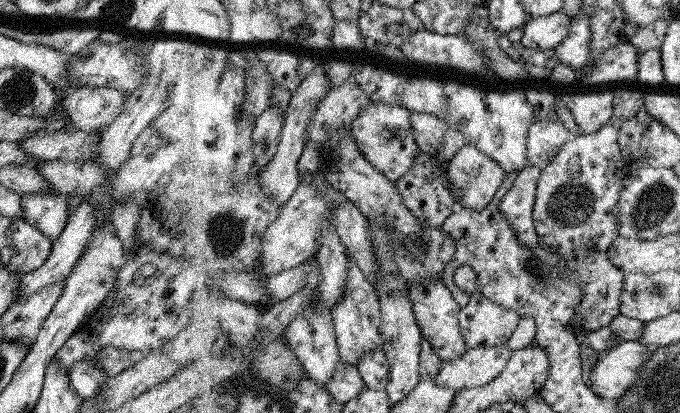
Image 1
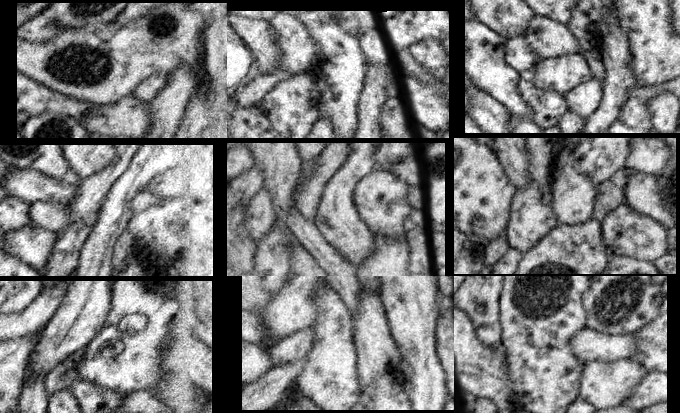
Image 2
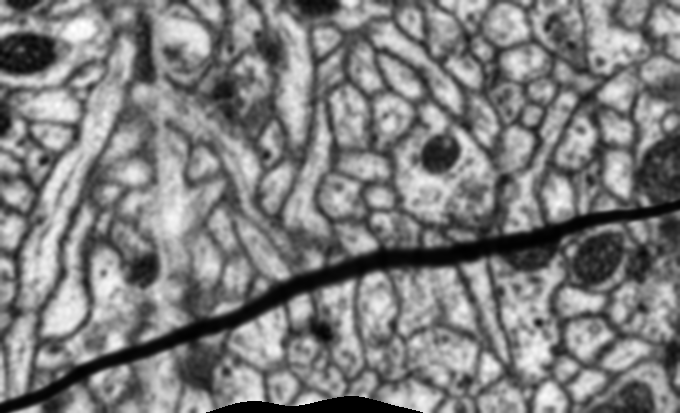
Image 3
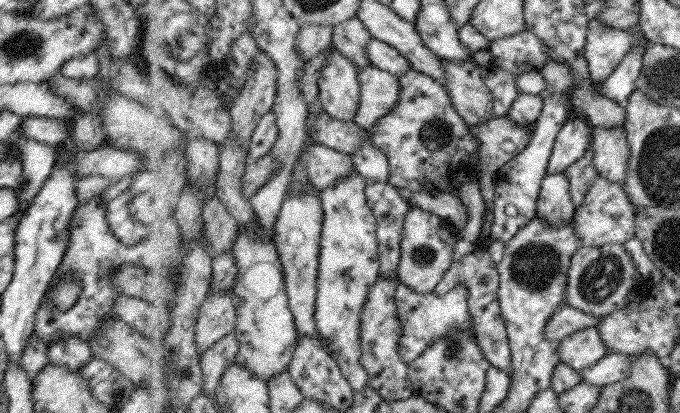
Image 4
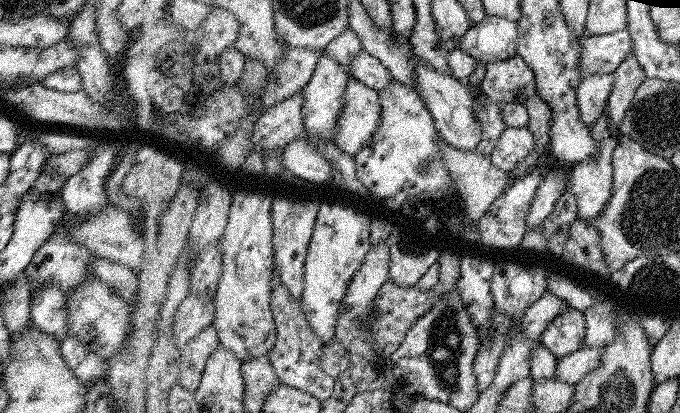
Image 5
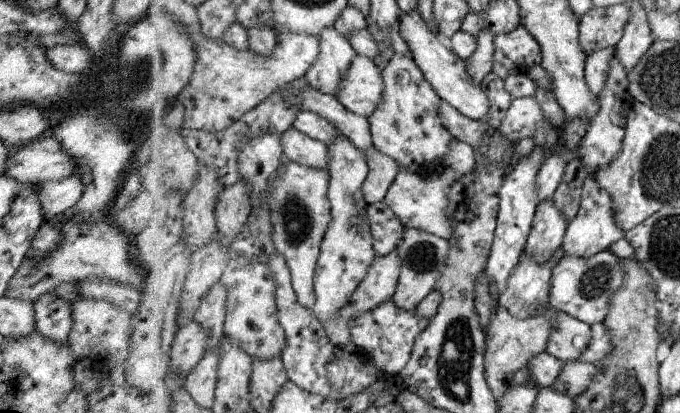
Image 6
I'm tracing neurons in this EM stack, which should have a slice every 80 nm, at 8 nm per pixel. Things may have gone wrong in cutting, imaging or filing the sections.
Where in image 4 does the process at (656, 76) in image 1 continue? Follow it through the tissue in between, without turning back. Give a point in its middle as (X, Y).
(623, 83)

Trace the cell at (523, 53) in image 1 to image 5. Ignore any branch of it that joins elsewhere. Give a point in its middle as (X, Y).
(491, 116)

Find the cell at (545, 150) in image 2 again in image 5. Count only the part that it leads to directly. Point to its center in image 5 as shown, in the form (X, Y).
(480, 184)

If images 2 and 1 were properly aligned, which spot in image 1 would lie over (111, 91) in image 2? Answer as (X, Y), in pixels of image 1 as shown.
(76, 38)

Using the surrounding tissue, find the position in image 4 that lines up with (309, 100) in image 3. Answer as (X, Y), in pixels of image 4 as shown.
(304, 85)

